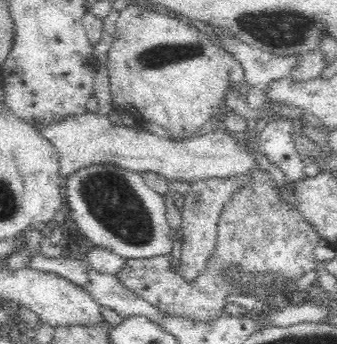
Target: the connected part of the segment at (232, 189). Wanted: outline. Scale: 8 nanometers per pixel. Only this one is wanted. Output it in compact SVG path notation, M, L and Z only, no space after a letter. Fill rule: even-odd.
M246 174L227 177L210 178L191 183L190 190L184 195L183 210L181 211L181 231L183 246L180 255L180 272L188 280L196 279L204 271L209 257L217 244L217 231L224 205L230 201L236 192L242 190L252 179Z

